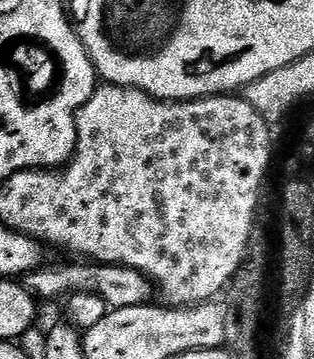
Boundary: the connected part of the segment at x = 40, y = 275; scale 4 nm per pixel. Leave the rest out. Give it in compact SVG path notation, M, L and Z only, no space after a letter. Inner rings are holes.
M74 262L78 264L60 264L56 268L44 266L25 277L24 285L39 301L69 298L77 292L96 294L106 304L107 309L140 307L149 305L155 299L156 289L148 277L131 268L119 268L109 264L93 262Z

